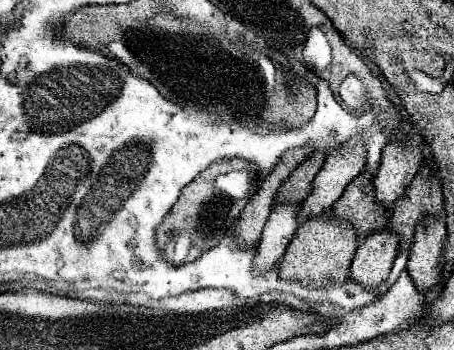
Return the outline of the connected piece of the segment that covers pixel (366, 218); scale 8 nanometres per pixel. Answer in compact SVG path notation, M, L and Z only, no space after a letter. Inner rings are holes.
M361 173L355 177L341 199L333 203L329 209L329 215L335 215L341 221L349 221L355 231L359 241L363 241L367 235L381 231L387 227L387 217L389 213L377 205L373 197L373 175L371 173Z

